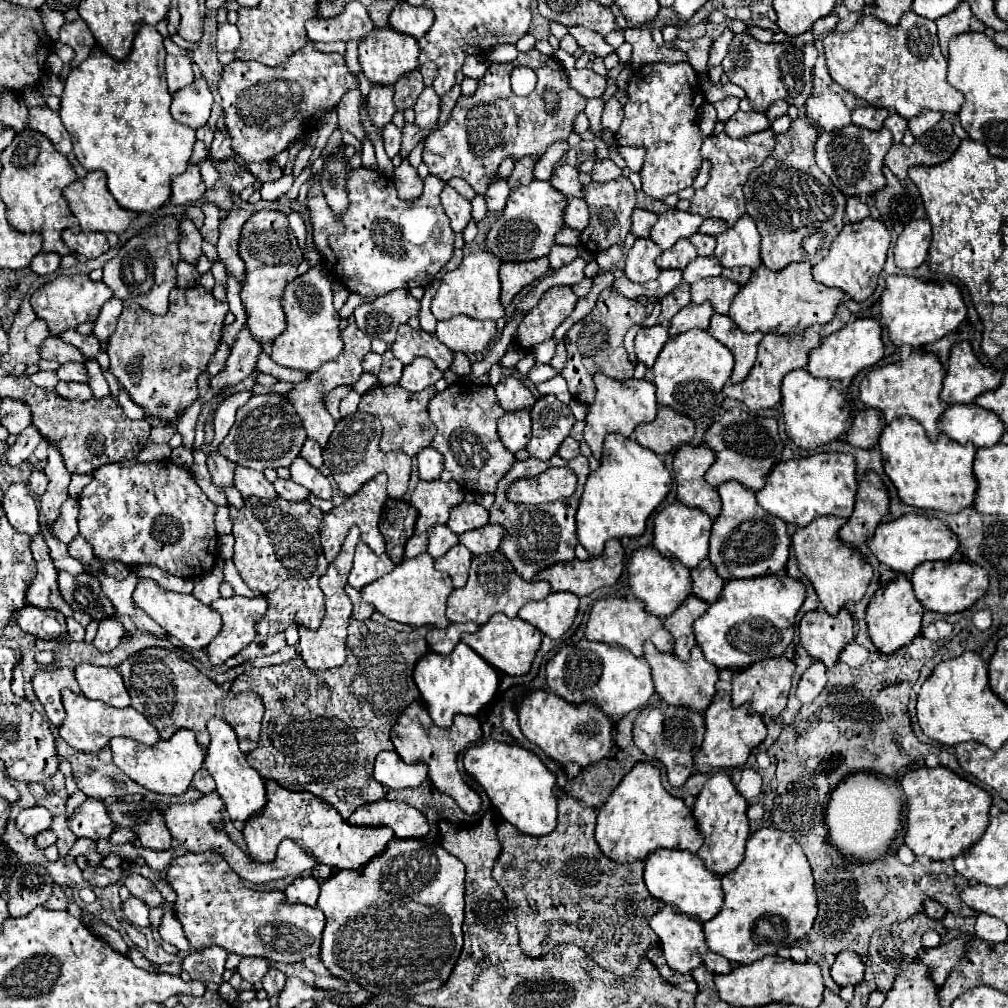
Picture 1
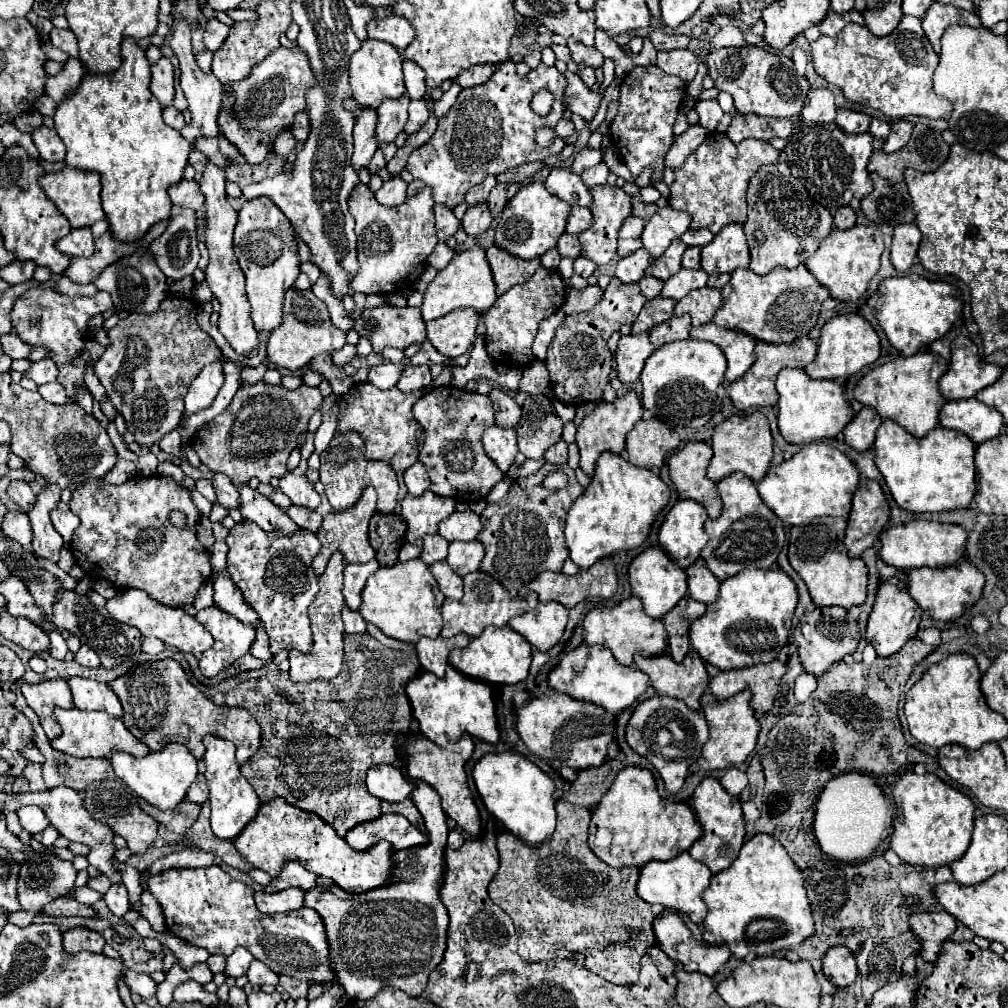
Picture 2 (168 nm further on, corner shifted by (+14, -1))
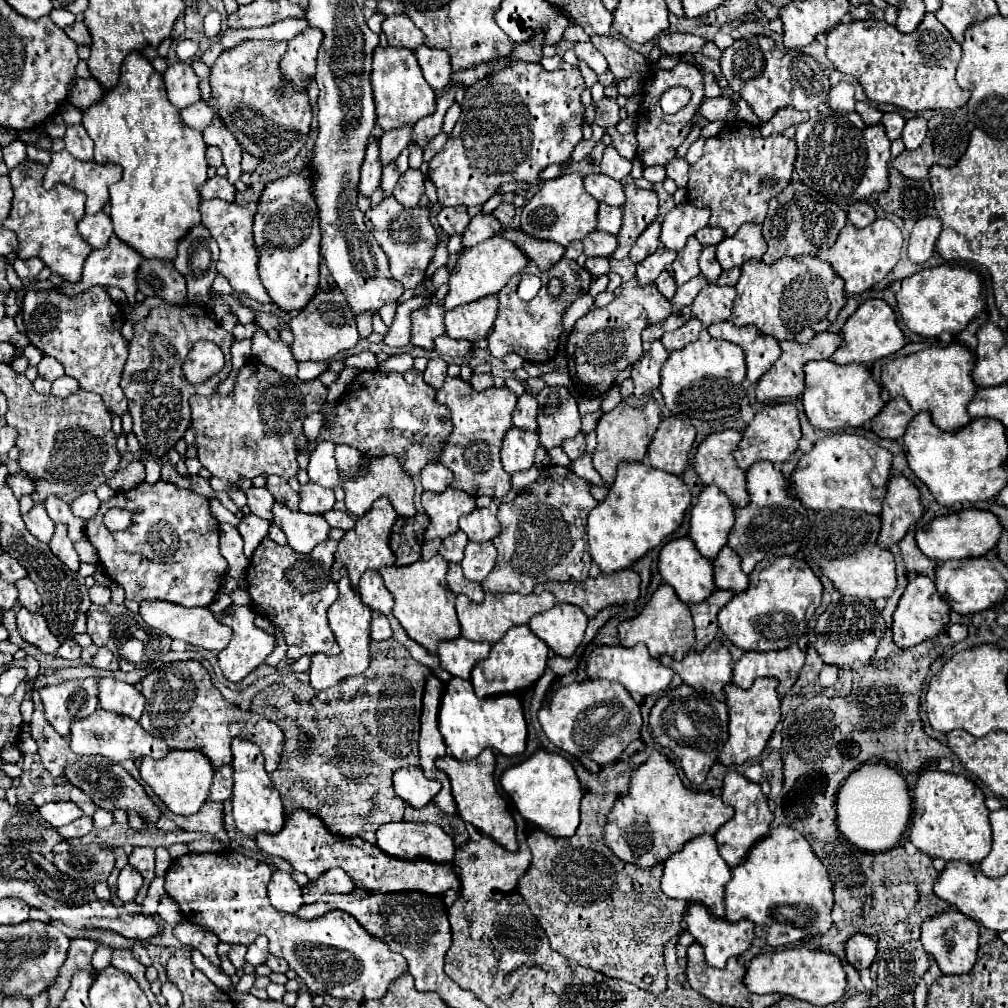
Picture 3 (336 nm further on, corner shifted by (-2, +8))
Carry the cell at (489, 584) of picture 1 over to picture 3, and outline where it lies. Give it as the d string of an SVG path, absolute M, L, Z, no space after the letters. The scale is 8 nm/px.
M486 592L484 594L484 602L476 604L472 602L468 596L460 594L456 600L456 612L458 612L458 620L460 620L460 628L462 628L462 636L470 638L470 640L484 640L488 644L498 642L504 632L516 624L526 624L534 614L546 612L550 610L550 606L556 604L554 594L550 592L542 592L538 594L518 594L518 592L510 592L510 594L492 594Z

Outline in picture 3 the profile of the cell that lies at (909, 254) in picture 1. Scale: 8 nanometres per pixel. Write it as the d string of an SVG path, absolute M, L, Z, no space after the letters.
M924 216L914 224L914 230L910 234L910 242L908 242L908 258L916 264L926 262L928 258L932 258L934 254L934 246L936 240L940 236L942 230L942 222L940 218L934 216Z

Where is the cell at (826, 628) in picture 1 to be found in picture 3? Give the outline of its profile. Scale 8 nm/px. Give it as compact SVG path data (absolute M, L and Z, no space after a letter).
M842 596L838 602L832 602L816 620L816 650L824 664L834 664L840 668L852 666L854 660L868 664L878 648L880 638L884 636L884 630L886 624L872 600Z

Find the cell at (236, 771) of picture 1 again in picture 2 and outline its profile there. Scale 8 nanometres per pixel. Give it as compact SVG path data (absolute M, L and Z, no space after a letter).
M206 735L204 737L204 745L206 745L206 779L208 779L208 787L210 787L210 805L212 805L212 831L216 837L220 839L236 839L238 833L256 817L258 809L260 809L260 799L258 795L252 791L252 785L244 779L244 775L240 773L240 767L236 763L234 757L234 743L228 743L220 737L212 737Z

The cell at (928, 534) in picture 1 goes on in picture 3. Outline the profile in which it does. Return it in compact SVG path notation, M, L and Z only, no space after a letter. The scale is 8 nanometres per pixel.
M962 510L948 516L938 516L916 530L916 544L922 554L930 560L944 562L944 560L962 560L972 556L984 556L992 550L1000 536L1000 522L992 512L986 510Z

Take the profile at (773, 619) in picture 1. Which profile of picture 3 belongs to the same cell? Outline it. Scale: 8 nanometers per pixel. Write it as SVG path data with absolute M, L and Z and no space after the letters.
M796 556L766 558L750 574L748 590L736 594L720 612L718 626L726 638L740 650L782 650L800 640L806 626L820 606L822 584L812 568Z

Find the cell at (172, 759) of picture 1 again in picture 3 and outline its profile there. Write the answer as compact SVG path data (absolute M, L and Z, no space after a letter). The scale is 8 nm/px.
M170 750L164 758L142 758L140 760L140 776L154 790L156 796L174 812L182 816L196 814L200 806L208 800L208 790L212 784L214 768L208 758L196 750Z

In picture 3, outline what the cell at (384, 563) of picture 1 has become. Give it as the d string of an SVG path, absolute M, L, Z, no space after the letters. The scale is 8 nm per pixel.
M366 570L360 578L358 592L364 604L368 604L372 610L378 610L380 614L388 616L392 610L392 594L388 594L382 576L378 570Z

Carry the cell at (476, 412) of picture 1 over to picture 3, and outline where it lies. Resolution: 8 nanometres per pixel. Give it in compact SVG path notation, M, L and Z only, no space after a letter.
M460 378L444 380L444 386L436 392L436 400L448 406L454 430L440 454L440 462L454 474L452 488L470 496L484 494L490 498L504 498L510 492L510 474L500 464L500 442L512 428L512 410L516 408L516 398L518 396L506 386L478 392Z

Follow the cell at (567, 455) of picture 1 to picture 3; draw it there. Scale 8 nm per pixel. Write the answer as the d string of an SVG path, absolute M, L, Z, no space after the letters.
M580 432L578 436L574 436L574 438L570 438L570 440L564 440L564 444L562 444L562 450L568 454L568 458L570 458L570 460L576 460L576 458L580 458L580 456L584 454L584 450L586 450L584 434Z

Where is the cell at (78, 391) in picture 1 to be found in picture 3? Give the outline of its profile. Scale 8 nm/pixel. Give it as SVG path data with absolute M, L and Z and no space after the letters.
M60 376L58 380L52 382L52 394L54 396L60 396L60 398L70 396L70 394L76 394L78 390L80 390L78 382L74 378L68 378L68 376Z

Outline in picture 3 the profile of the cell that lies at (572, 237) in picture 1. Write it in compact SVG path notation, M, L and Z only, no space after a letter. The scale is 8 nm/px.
M594 230L582 240L582 244L586 256L610 256L612 250L616 250L616 236Z

